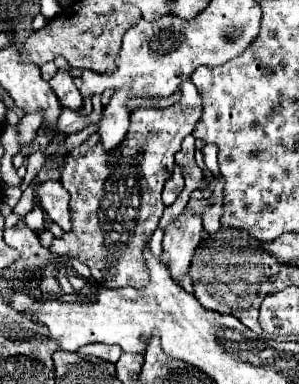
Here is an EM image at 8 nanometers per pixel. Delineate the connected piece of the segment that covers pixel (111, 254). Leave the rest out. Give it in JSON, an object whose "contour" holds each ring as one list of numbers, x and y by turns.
{"contour":[[190,79,182,83,182,99,166,109,136,109,126,139,110,153,104,151,94,133,80,147,66,155,62,185,70,193,72,231,54,239,50,251,86,263,92,279,102,287,142,287,150,273,144,261,144,247,162,217,162,187,174,169,174,155,182,139,190,135,202,117,200,95]]}

